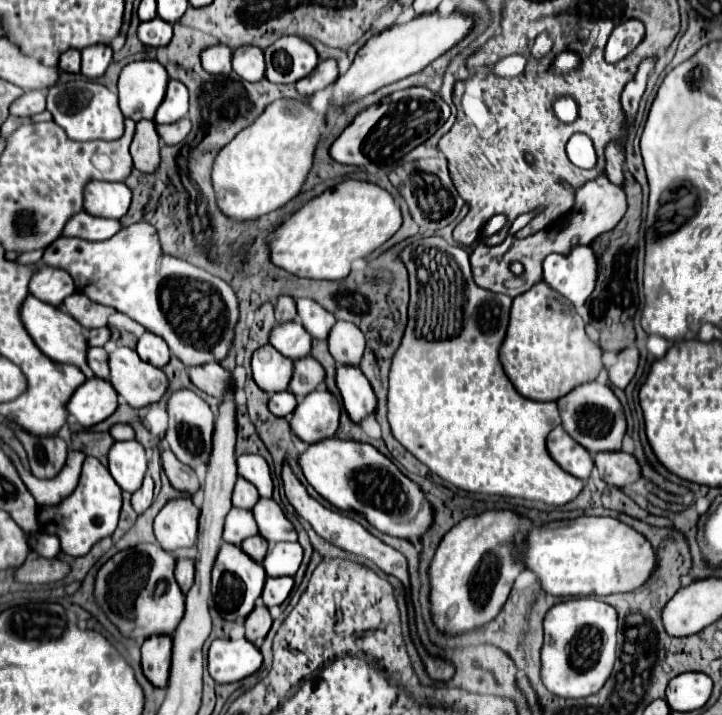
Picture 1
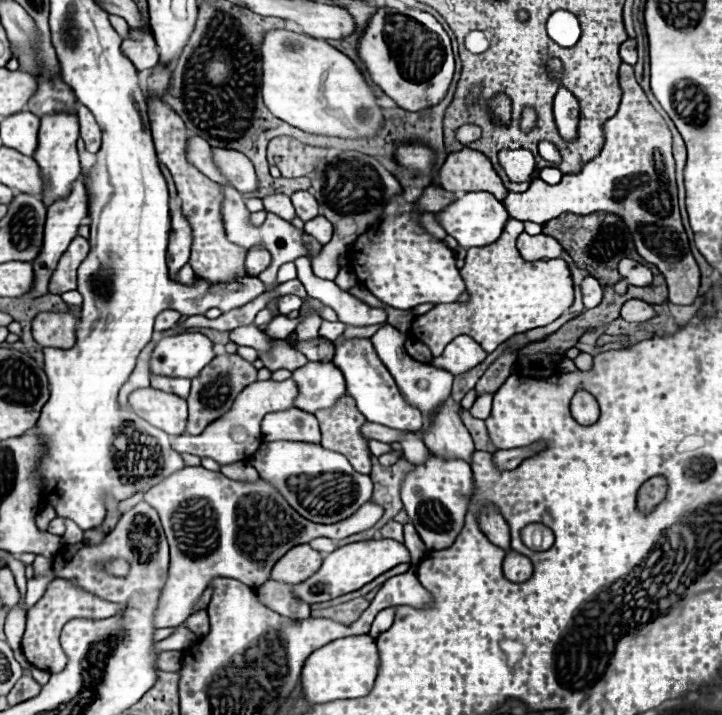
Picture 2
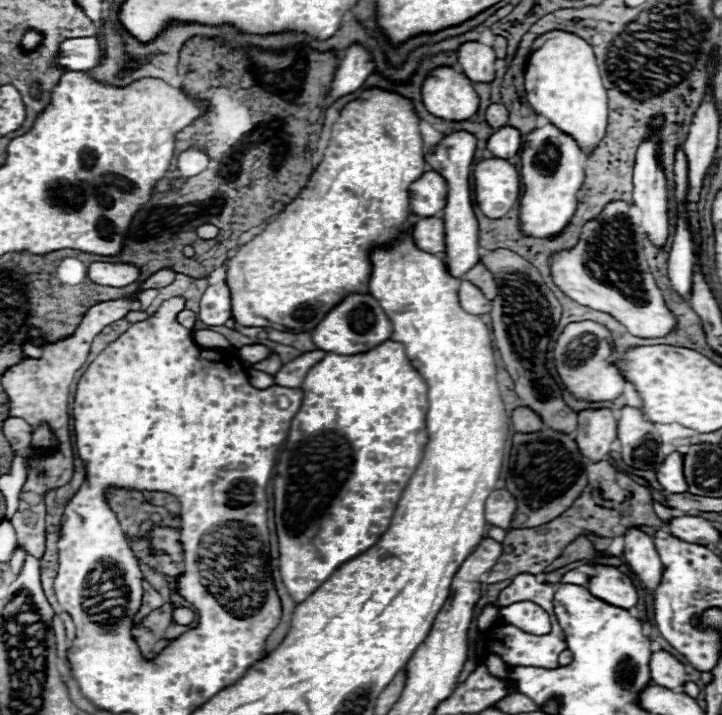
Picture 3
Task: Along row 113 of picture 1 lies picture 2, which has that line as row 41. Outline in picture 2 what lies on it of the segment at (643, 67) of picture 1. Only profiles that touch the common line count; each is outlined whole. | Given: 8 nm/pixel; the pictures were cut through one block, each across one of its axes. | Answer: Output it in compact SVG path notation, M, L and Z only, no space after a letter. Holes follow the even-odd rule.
M628 38L626 42L622 42L620 46L620 56L622 56L622 62L626 64L636 64L638 60L638 52L636 52L636 40L634 38Z

